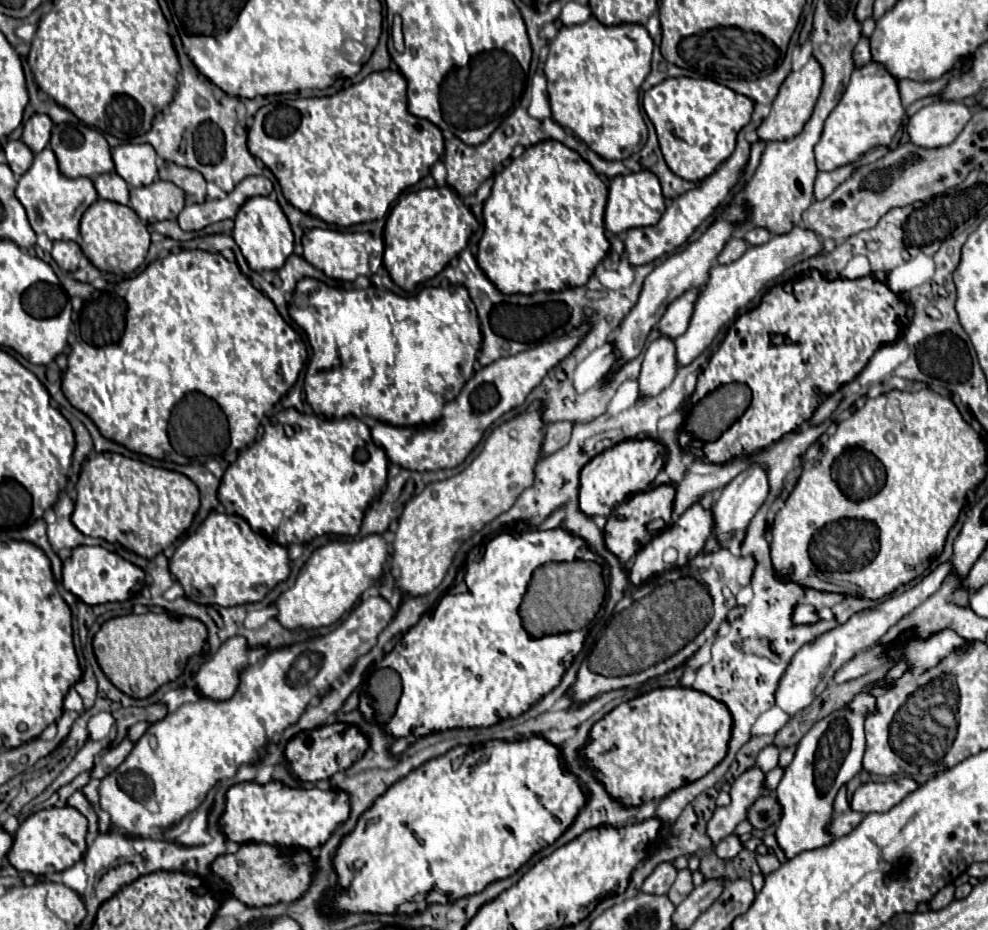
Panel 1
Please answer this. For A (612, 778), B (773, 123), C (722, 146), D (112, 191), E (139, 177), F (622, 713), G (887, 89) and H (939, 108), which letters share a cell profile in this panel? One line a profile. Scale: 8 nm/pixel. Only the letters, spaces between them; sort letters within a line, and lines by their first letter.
A F
B
C
D
E
G
H

